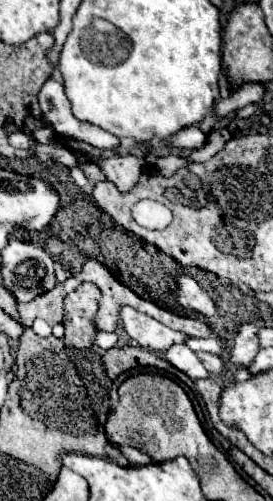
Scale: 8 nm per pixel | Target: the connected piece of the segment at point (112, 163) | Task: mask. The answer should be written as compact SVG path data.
M115 155L109 159L101 159L101 157L85 157L85 159L97 163L105 173L105 177L119 187L119 191L129 191L137 183L143 167L147 167L143 159L133 155L125 155L125 157Z

